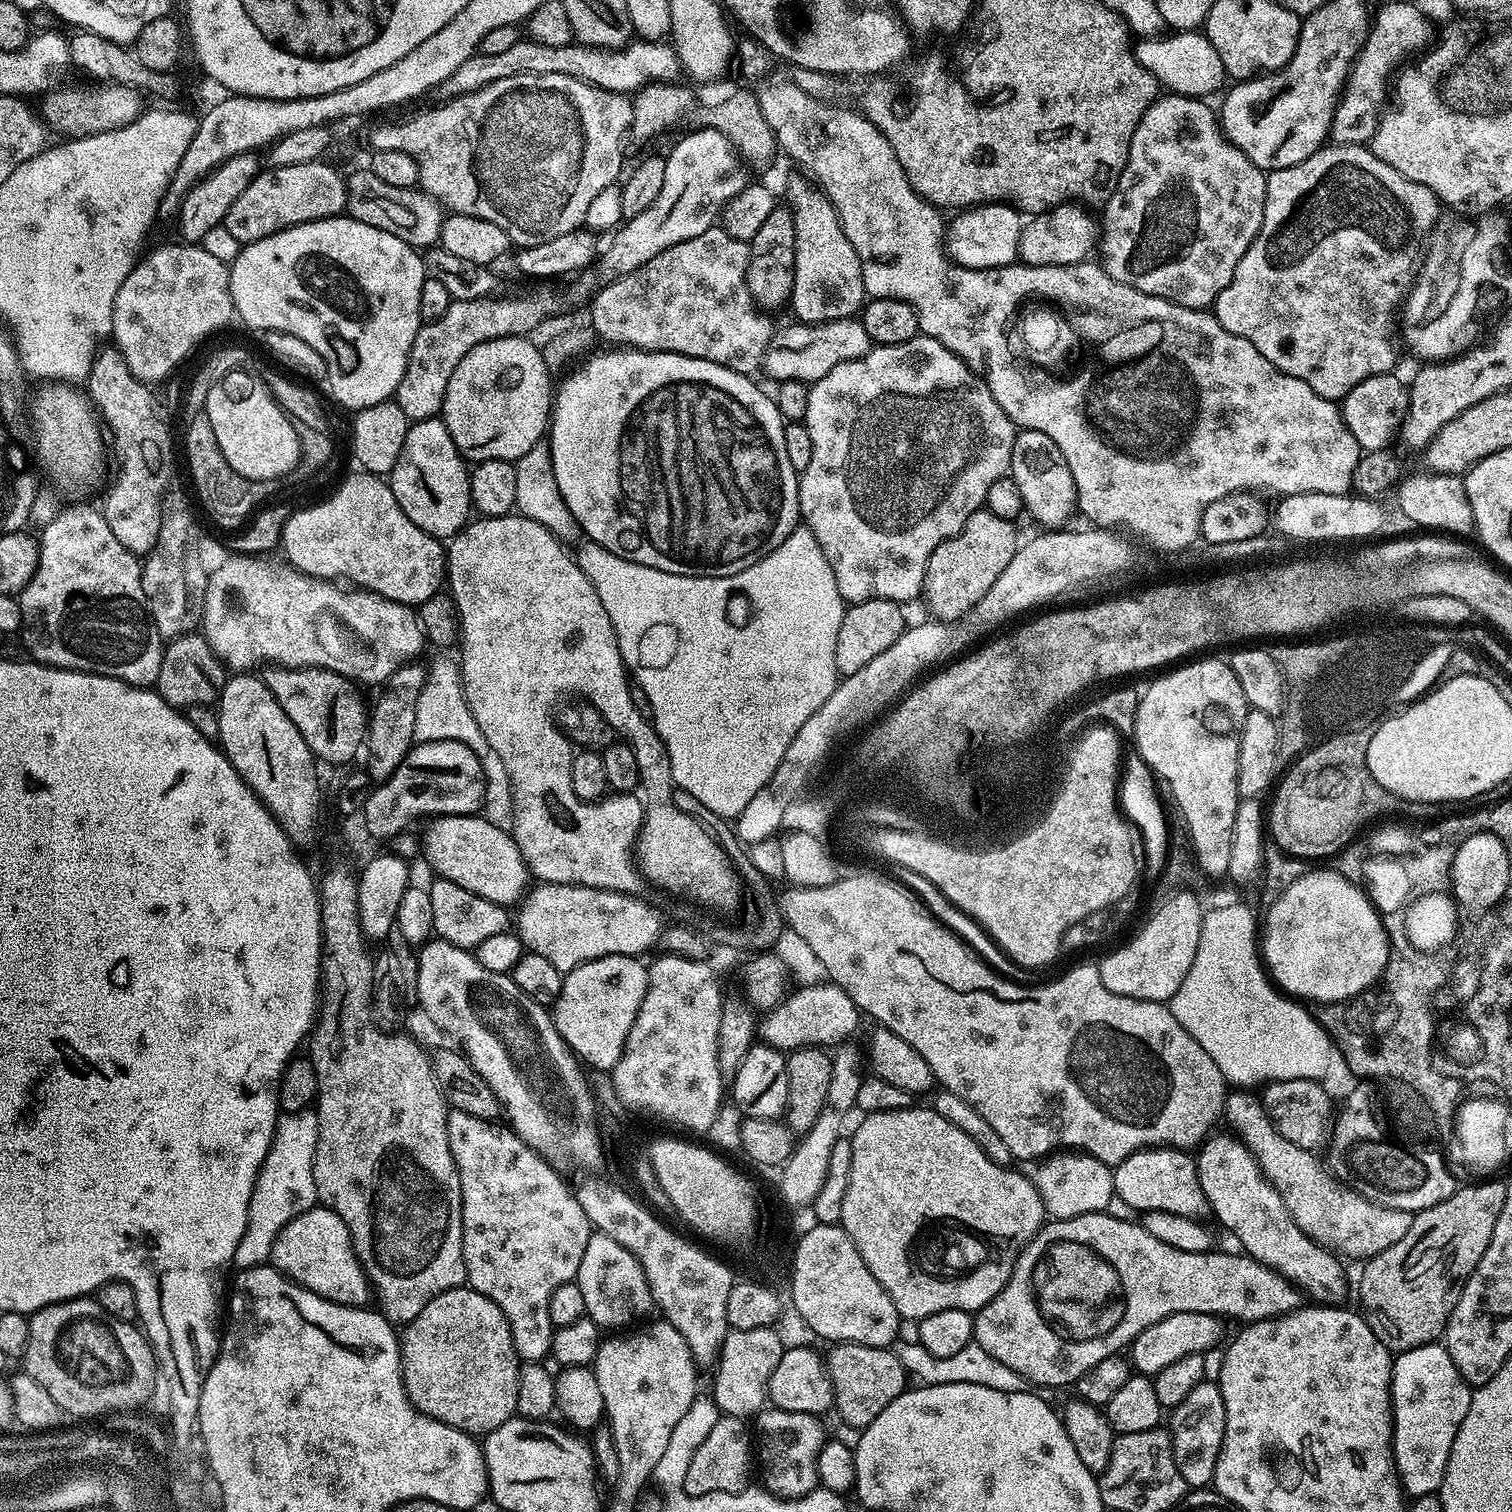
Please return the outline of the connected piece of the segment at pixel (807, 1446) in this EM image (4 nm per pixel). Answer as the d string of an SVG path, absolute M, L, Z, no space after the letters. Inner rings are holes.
M768 1406L756 1413L754 1423L754 1436L758 1441L758 1476L760 1472L763 1487L781 1500L796 1500L815 1490L820 1482L818 1454L826 1443L821 1417Z

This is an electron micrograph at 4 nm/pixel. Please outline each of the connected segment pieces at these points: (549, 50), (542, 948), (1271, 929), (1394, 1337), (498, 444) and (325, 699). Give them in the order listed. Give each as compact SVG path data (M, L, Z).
M522 38L502 53L482 54L477 51L475 56L466 58L466 62L462 62L462 66L458 66L458 70L454 70L454 74L450 74L444 82L439 84L438 92L444 95L441 97L455 98L477 92L480 88L490 86L490 82L498 82L502 78L514 78L518 74L566 74L570 78L578 78L582 82L593 84L596 88L601 88L603 92L635 94L648 84L658 81L675 81L681 75L681 72L680 59L676 57L676 49L668 42L637 39L635 42L629 43L626 48L613 50L610 48L592 48L589 44L579 42L573 42L566 46L542 46L538 42Z
M537 883L519 901L520 913L514 916L514 931L525 946L534 954L542 954L562 974L577 968L586 961L597 960L604 956L638 956L642 951L652 948L662 927L653 910L648 908L639 897L606 891L599 886L583 884L546 884Z
M1308 870L1302 878L1288 887L1273 904L1267 907L1266 920L1262 922L1262 941L1260 948L1267 971L1275 985L1287 995L1300 1000L1316 1000L1318 1004L1340 1004L1359 997L1368 986L1373 987L1383 976L1386 962L1389 960L1391 939L1388 929L1382 924L1383 917L1378 912L1369 895L1357 884L1352 884L1344 875L1332 870Z
M1484 1178L1479 1181L1481 1184L1457 1187L1450 1198L1415 1213L1404 1237L1394 1242L1390 1250L1382 1250L1382 1254L1371 1257L1361 1267L1365 1268L1360 1272L1359 1307L1370 1330L1374 1330L1378 1342L1382 1342L1389 1352L1399 1354L1443 1337L1444 1327L1470 1274L1474 1274L1478 1262L1482 1262L1482 1254L1486 1254L1486 1246L1490 1246L1490 1238L1494 1238L1494 1222L1498 1222L1502 1202L1506 1202L1506 1183L1496 1179L1500 1178Z
M499 336L493 340L474 346L454 366L450 382L446 382L446 398L442 409L442 419L454 446L468 462L481 460L521 460L534 445L545 439L550 428L554 407L553 373L544 361L544 353L531 344L524 336Z
M268 666L263 669L264 685L278 698L278 706L286 710L286 718L298 726L298 734L306 738L306 746L317 761L344 764L360 752L368 730L369 709L364 708L361 689L353 681L325 668L281 668Z

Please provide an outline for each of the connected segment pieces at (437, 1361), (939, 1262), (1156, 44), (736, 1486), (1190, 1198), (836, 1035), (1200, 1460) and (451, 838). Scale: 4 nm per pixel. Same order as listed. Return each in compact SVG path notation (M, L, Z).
M467 1286L451 1288L426 1302L422 1314L400 1336L400 1373L412 1405L477 1438L516 1415L521 1363L502 1310Z
M924 1216L924 1220L916 1224L916 1232L908 1236L908 1244L904 1244L908 1272L920 1272L920 1276L928 1276L928 1280L936 1280L936 1284L956 1284L956 1280L976 1276L984 1264L1004 1264L1008 1256L1000 1256L1000 1252L1000 1244L996 1244L988 1232L978 1231L976 1224L960 1220L960 1216Z
M1173 31L1168 35L1163 38L1141 39L1134 48L1138 62L1146 66L1146 70L1150 70L1169 93L1197 98L1208 98L1211 92L1219 93L1225 87L1226 73L1222 58L1218 58L1218 50L1214 50L1203 31Z
M721 1415L706 1436L705 1442L691 1456L683 1480L685 1494L690 1497L709 1496L710 1493L740 1493L749 1487L754 1472L754 1442L743 1417Z
M1140 1149L1115 1165L1112 1191L1118 1198L1122 1198L1122 1202L1130 1202L1130 1206L1140 1214L1150 1210L1170 1210L1170 1214L1200 1218L1203 1212L1209 1211L1208 1199L1202 1192L1202 1182L1198 1178L1196 1161L1184 1150Z
M823 982L808 987L797 987L794 991L796 992L789 991L780 1003L775 1004L773 1008L769 1008L763 1013L758 1024L758 1036L763 1043L769 1044L771 1048L779 1048L785 1054L791 1054L797 1048L821 1047L828 1050L853 1037L850 1035L855 1032L860 1020L862 1021L862 1013L850 998L850 994L846 994L846 990L842 990L834 983Z
M1205 1382L1194 1386L1194 1390L1190 1390L1190 1394L1183 1399L1181 1404L1177 1408L1171 1409L1170 1416L1172 1416L1172 1425L1170 1425L1172 1453L1174 1454L1174 1462L1178 1466L1178 1474L1182 1474L1189 1489L1207 1489L1216 1478L1216 1463L1218 1462L1218 1454L1222 1450L1222 1438L1226 1430L1226 1406L1222 1402L1219 1383Z
M473 814L471 816L438 816L429 819L424 836L422 832L423 859L428 859L429 866L436 871L435 875L439 879L454 882L454 886L462 886L462 890L470 890L470 894L478 894L478 898L486 898L495 904L515 905L529 887L530 873L524 864L524 855L518 850L516 841L505 829L503 832L498 825L491 824L482 817L483 815Z

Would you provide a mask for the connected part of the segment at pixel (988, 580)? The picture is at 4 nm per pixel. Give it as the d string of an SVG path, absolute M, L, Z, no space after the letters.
M981 510L970 514L970 518L966 518L966 526L930 554L930 562L926 562L922 601L933 621L960 620L977 607L1015 556L1018 547L1016 527L1013 521Z

